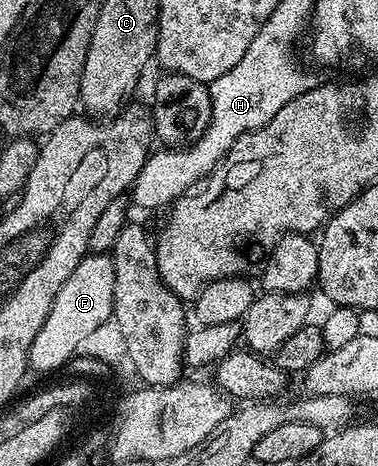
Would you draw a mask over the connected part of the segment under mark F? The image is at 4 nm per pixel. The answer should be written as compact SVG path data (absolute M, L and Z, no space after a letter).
M91 252L66 276L66 284L58 288L58 296L54 296L50 312L28 349L28 365L33 371L48 374L66 365L75 354L77 357L86 337L95 334L113 317L114 278L111 255Z

